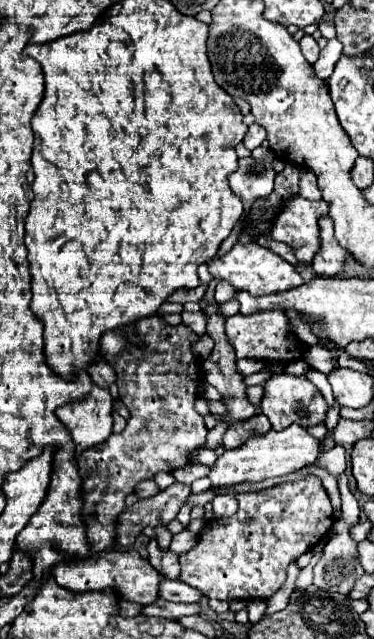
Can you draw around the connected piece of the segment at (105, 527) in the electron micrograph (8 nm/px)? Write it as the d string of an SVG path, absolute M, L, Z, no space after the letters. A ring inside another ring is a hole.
M181 323L177 327L167 325L163 331L137 331L137 337L145 343L143 349L131 345L121 331L107 331L101 339L101 353L117 373L121 401L131 409L131 417L121 433L111 435L105 443L77 457L83 479L81 515L85 519L91 555L115 545L115 523L125 509L125 497L133 493L135 485L143 479L153 479L159 471L173 473L185 467L207 437L205 421L195 411L201 383L199 375L203 371L191 353L191 345L199 341L199 335Z

